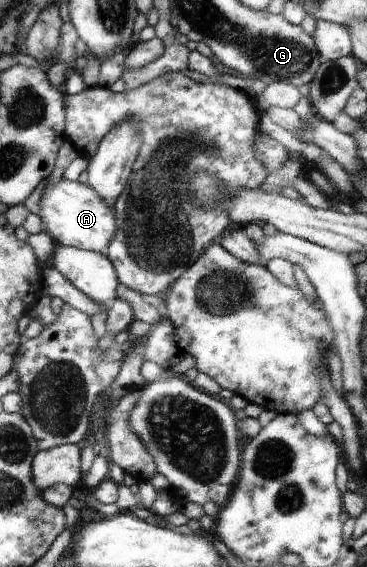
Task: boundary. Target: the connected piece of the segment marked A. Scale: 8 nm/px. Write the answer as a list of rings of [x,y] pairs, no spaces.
[[[62,178],[57,184],[50,186],[45,194],[41,191],[31,207],[39,214],[47,233],[57,244],[105,255],[119,229],[113,203],[105,201],[89,184],[78,180],[72,182]]]

